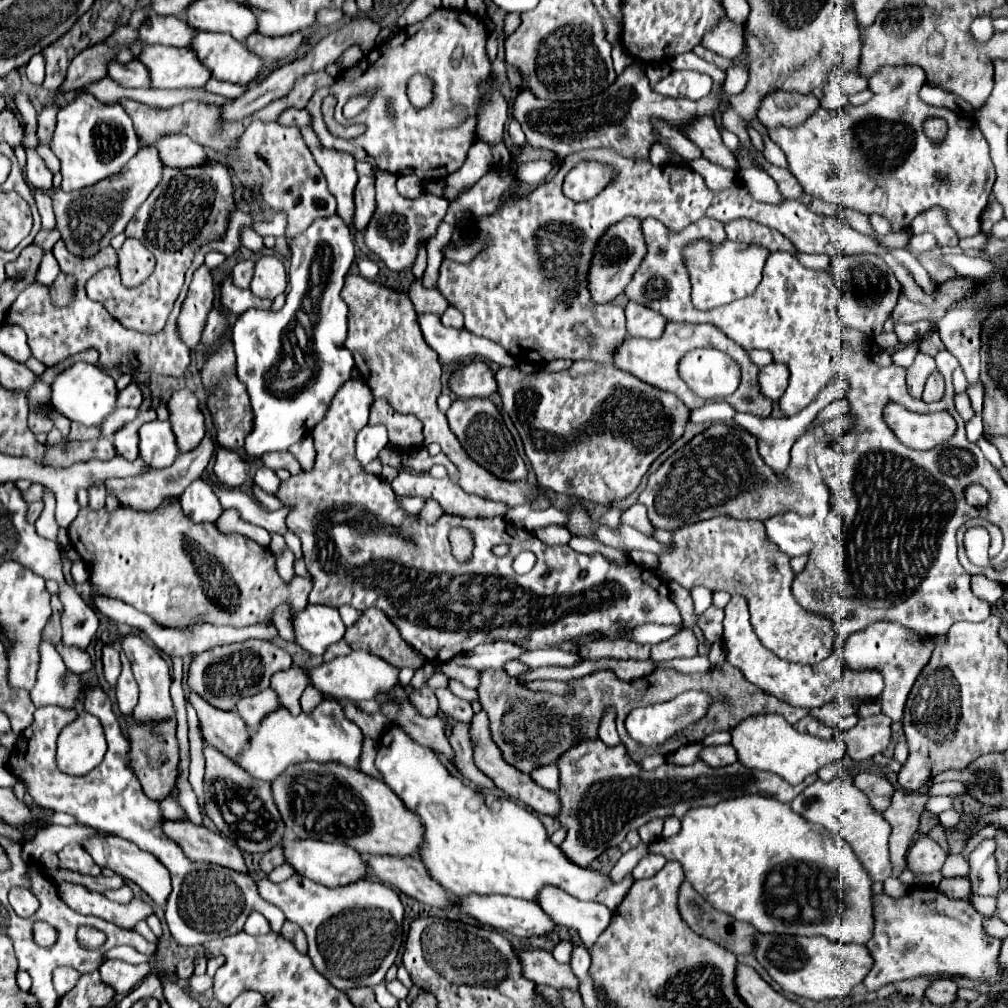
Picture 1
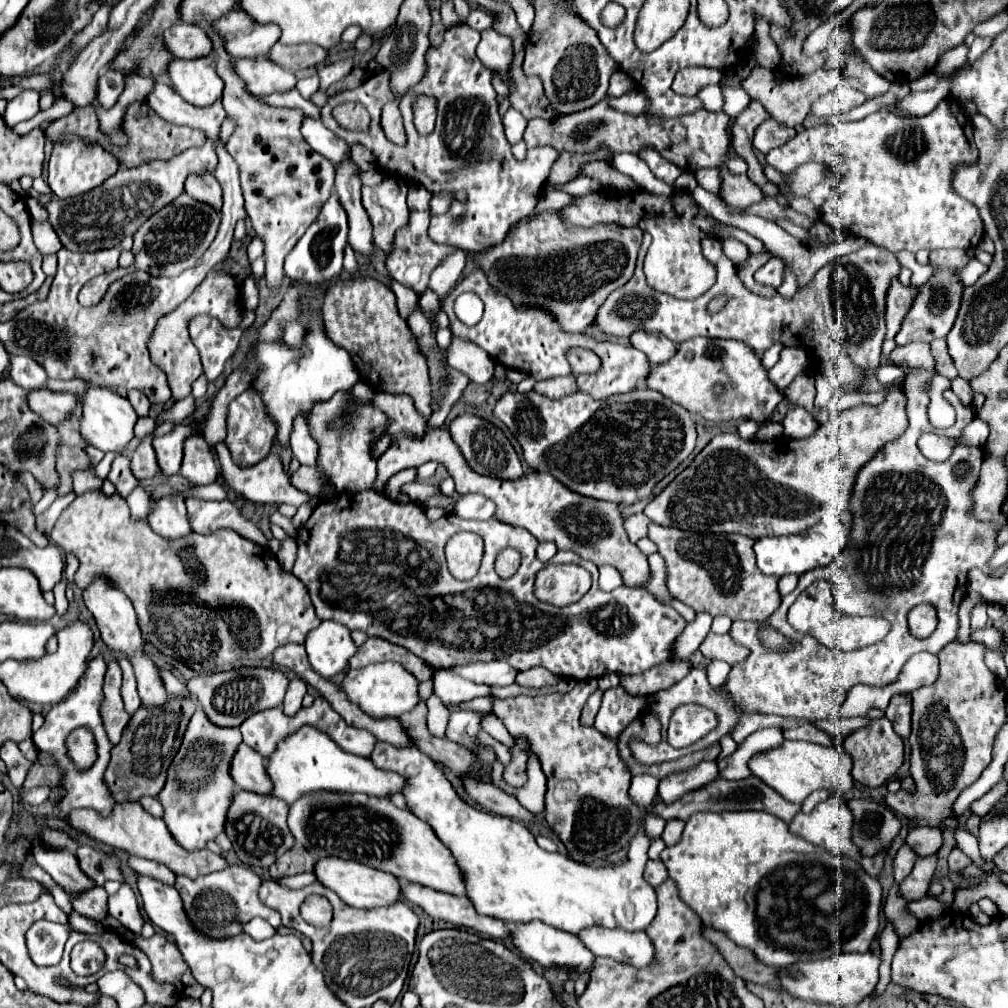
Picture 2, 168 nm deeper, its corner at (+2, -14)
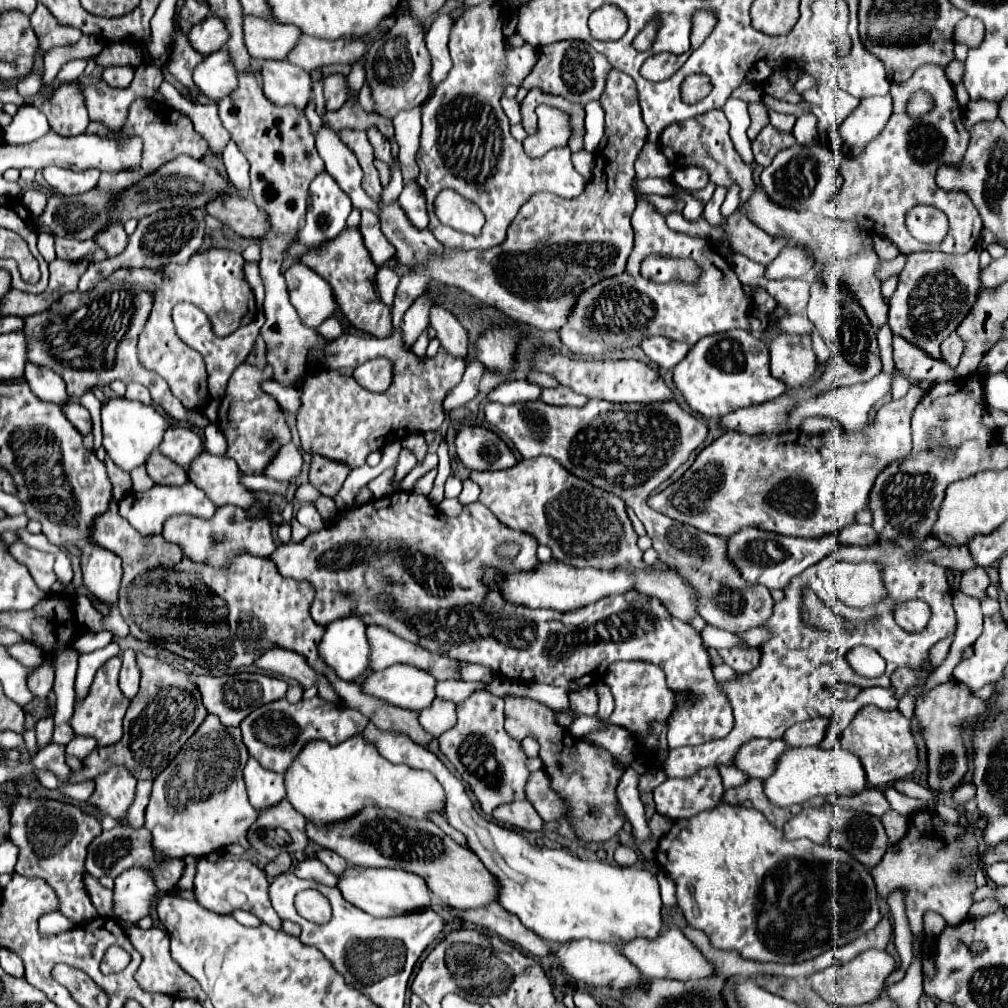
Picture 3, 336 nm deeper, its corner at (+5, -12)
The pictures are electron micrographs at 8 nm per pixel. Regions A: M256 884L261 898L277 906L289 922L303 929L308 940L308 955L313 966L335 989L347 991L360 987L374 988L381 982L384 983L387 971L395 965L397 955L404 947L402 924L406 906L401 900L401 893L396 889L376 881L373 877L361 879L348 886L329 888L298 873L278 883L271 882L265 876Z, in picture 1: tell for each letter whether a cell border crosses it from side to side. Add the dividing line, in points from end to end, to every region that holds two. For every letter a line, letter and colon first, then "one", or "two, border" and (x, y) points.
A: one

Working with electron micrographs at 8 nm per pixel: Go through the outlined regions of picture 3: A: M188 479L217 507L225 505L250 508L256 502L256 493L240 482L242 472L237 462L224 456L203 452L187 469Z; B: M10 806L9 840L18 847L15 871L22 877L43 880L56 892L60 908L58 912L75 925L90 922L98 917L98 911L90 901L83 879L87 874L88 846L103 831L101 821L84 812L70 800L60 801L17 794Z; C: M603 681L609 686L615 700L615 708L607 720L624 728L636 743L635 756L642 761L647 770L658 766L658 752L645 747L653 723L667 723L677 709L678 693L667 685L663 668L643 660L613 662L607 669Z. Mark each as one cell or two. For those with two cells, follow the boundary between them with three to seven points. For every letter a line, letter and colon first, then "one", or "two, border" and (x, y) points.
A: one
B: one
C: one

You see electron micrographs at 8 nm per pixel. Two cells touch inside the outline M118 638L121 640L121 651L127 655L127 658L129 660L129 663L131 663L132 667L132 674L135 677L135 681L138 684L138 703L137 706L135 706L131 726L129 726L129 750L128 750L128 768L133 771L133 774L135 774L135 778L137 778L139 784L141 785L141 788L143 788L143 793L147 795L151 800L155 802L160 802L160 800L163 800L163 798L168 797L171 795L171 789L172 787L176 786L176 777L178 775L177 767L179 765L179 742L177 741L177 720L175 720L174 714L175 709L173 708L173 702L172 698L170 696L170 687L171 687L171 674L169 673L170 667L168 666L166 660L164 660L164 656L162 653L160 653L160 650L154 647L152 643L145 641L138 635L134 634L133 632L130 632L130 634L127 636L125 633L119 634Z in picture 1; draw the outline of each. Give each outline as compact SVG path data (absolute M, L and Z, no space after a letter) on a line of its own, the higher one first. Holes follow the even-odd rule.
M130 632L128 636L125 633L119 634L118 638L121 640L121 651L127 655L129 663L131 663L132 674L138 684L138 703L134 708L132 720L144 723L174 717L175 709L169 694L172 677L169 673L170 667L164 660L163 654L152 643L145 641L133 632Z
M175 717L166 718L158 721L148 721L144 723L131 722L129 726L129 750L128 750L128 768L133 771L137 778L143 793L151 800L160 802L163 798L171 795L172 787L176 786L176 777L178 775L177 767L179 765L179 742L177 741L177 720Z

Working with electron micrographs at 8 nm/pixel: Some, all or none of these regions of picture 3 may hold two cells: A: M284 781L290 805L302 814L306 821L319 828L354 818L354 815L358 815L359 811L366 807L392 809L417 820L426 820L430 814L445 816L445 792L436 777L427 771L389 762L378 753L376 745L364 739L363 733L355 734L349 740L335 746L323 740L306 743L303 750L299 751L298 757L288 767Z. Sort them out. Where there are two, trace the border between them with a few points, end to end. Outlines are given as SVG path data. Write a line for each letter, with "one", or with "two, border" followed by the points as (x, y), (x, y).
A: one

